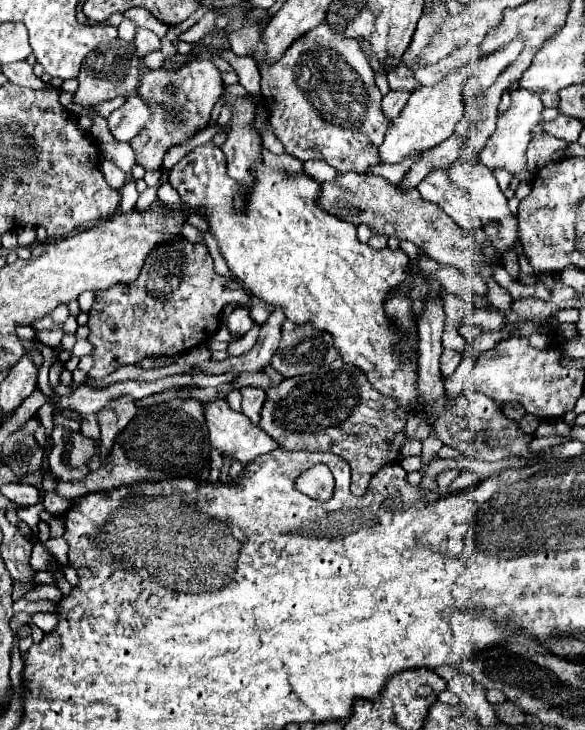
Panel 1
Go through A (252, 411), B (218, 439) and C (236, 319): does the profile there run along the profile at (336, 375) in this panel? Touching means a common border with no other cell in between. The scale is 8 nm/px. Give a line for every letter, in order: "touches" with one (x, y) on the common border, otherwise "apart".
A: touches (261, 407)
B: touches (268, 434)
C: apart

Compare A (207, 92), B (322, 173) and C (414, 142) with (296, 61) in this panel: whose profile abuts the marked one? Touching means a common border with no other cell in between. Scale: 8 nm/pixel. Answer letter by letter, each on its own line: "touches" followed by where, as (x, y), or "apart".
A: apart
B: touches (326, 163)
C: touches (381, 142)

